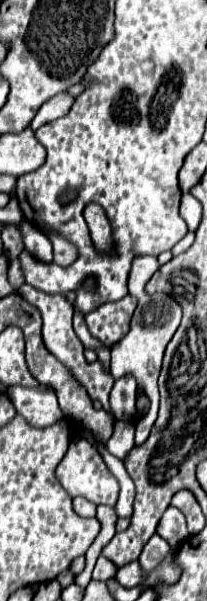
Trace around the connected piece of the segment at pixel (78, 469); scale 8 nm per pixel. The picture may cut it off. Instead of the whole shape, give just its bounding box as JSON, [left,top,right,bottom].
[56,429,118,505]

